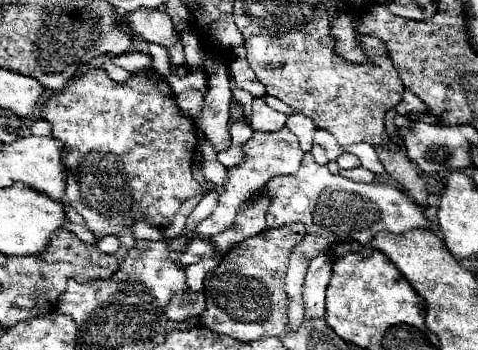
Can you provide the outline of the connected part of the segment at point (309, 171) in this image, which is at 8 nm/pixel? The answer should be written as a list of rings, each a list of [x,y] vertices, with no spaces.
[[[312,153],[304,155],[304,161],[298,169],[298,173],[288,175],[288,177],[274,177],[266,185],[266,193],[270,197],[270,207],[266,213],[266,227],[280,227],[280,225],[290,225],[290,223],[304,223],[308,227],[308,237],[294,249],[292,253],[292,265],[288,265],[286,271],[286,293],[290,297],[290,317],[288,317],[288,331],[296,331],[298,325],[302,323],[302,283],[306,277],[306,261],[304,259],[314,259],[318,257],[326,247],[334,243],[352,243],[358,241],[360,245],[368,245],[368,241],[378,233],[378,231],[390,231],[390,233],[404,233],[414,227],[430,227],[430,221],[424,217],[422,209],[416,207],[416,203],[410,201],[408,195],[404,195],[400,189],[396,189],[390,183],[354,183],[350,179],[344,179],[340,175],[332,175],[326,165],[318,165],[312,157]]]

